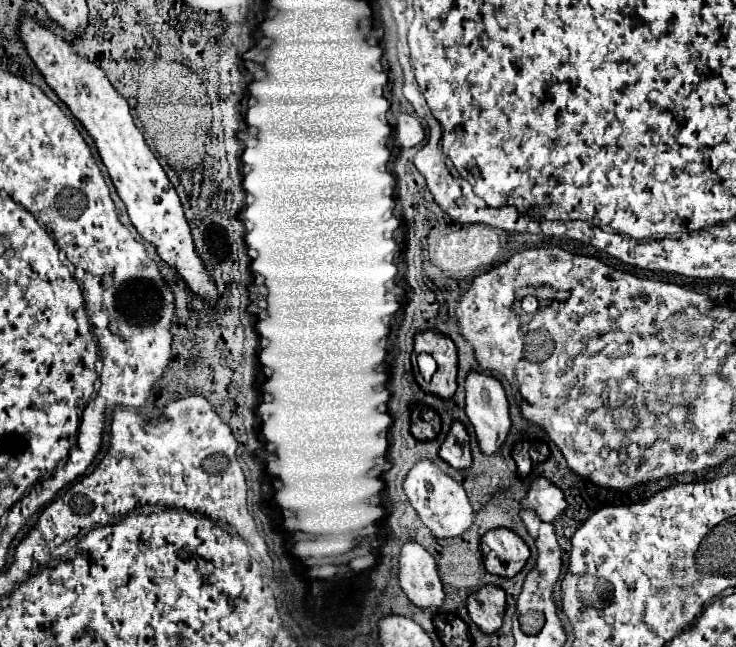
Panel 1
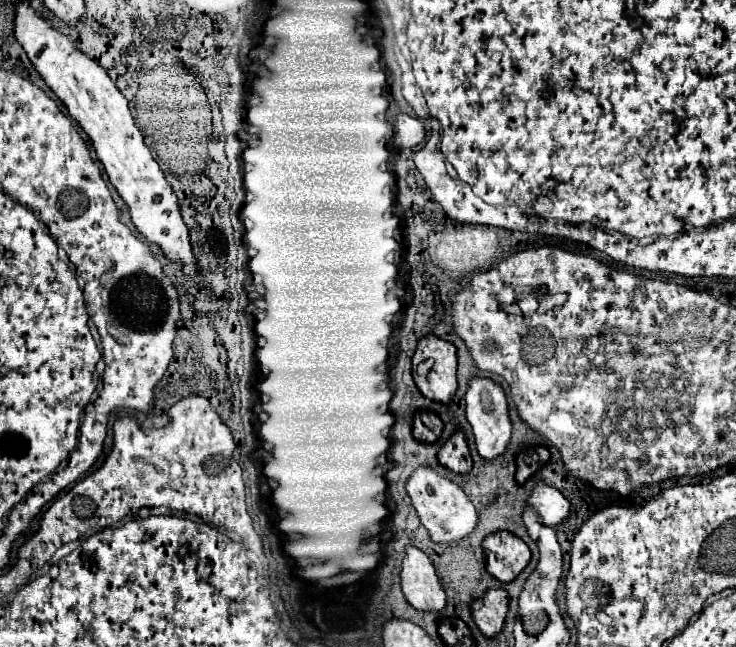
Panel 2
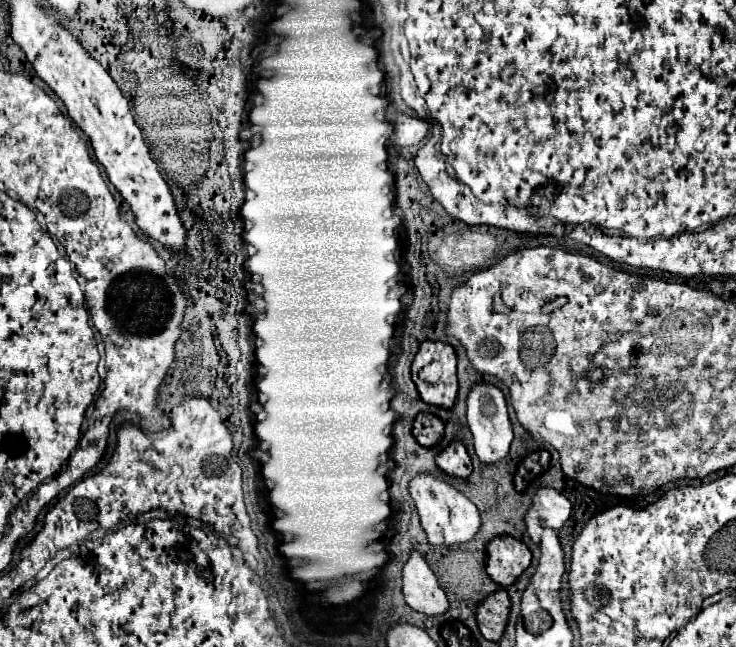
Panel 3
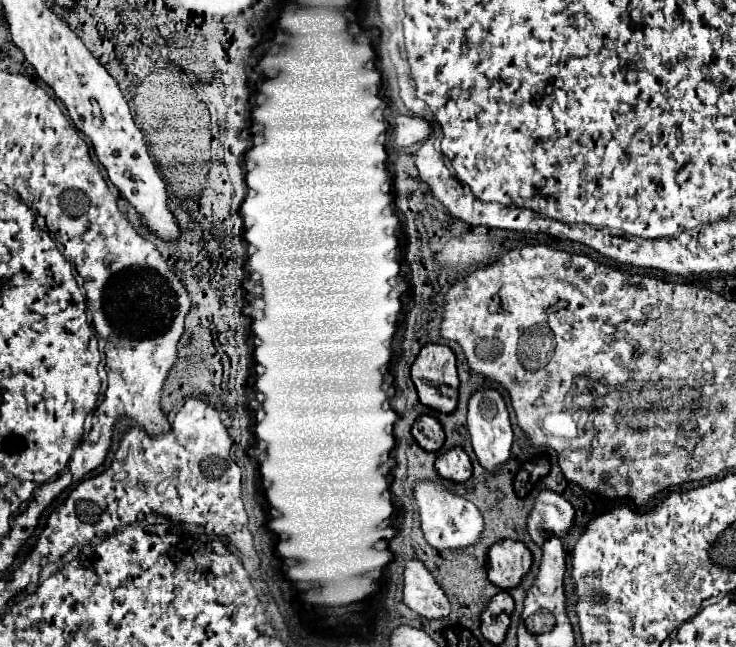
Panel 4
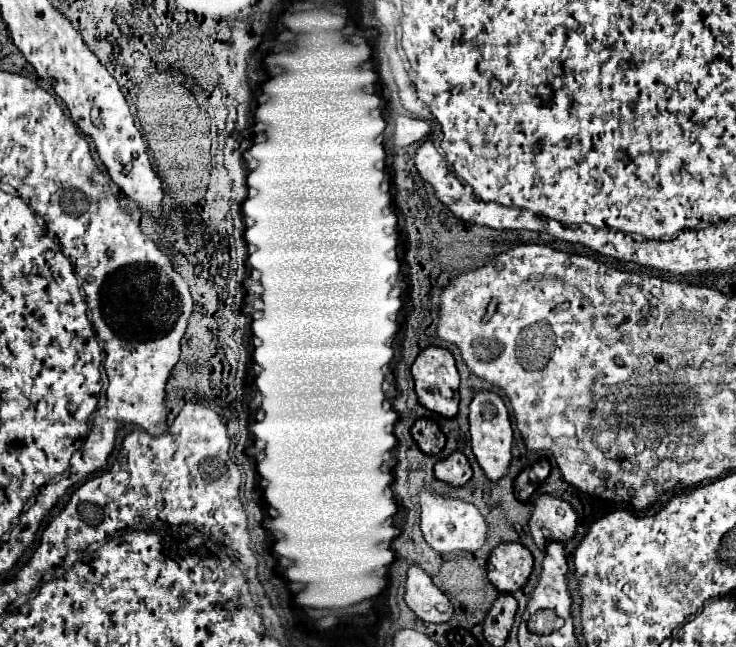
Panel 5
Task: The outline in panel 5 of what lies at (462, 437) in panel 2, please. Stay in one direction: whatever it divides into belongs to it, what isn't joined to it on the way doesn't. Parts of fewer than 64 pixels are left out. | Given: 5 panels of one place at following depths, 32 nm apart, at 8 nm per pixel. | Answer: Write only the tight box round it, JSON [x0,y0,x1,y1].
[434,450,472,486]

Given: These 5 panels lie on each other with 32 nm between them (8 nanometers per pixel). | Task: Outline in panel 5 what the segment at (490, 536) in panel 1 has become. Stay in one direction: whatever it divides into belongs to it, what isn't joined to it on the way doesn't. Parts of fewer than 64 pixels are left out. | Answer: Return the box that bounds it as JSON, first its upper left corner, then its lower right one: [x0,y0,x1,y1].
[488,542,532,592]

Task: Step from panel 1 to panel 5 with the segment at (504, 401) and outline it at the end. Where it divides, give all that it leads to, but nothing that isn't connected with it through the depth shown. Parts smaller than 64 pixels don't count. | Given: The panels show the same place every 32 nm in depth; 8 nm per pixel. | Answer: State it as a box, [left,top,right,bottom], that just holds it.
[468,392,512,480]

